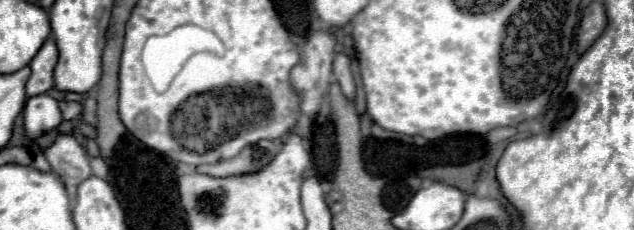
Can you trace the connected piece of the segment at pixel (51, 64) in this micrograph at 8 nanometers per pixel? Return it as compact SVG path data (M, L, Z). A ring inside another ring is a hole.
M47 39L45 45L39 49L39 53L33 57L31 65L31 77L25 85L27 97L35 97L41 93L47 93L53 87L53 69L57 65L57 47L53 39Z

